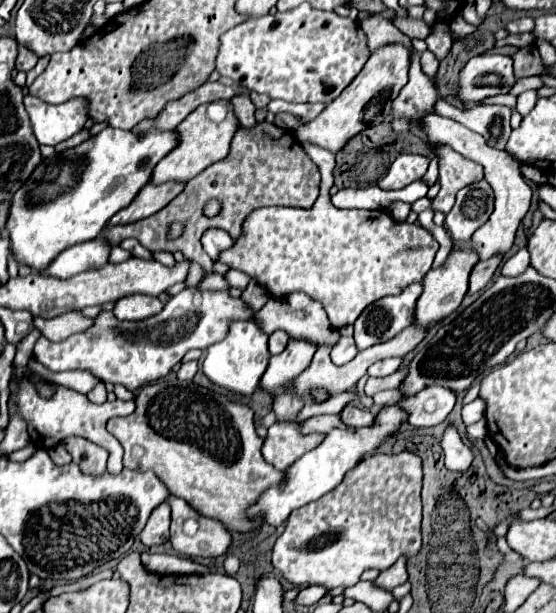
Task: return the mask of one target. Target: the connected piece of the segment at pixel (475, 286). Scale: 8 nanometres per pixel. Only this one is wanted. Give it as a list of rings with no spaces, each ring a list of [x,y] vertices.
[[[492,256],[490,260],[484,260],[484,262],[476,262],[476,266],[472,268],[472,274],[470,274],[470,288],[468,288],[468,294],[476,294],[480,292],[482,288],[488,286],[488,282],[492,280],[498,264],[502,262],[500,256]]]

